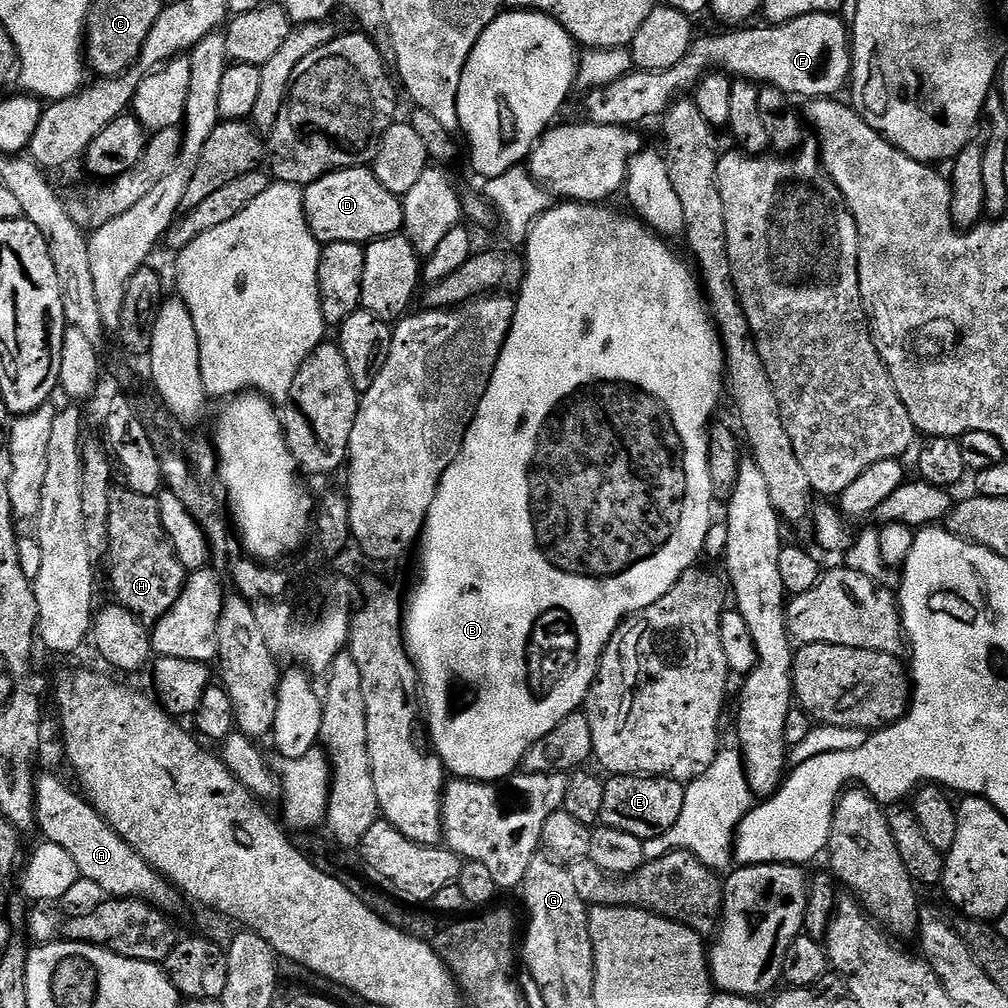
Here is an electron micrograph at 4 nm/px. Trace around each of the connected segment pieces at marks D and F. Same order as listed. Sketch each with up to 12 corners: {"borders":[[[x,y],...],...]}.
{"borders":[[[371,167],[303,189],[321,245],[361,246],[404,227],[404,205]],[[839,15],[693,39],[678,66],[587,93],[593,124],[663,117],[713,70],[789,97],[852,75]]]}

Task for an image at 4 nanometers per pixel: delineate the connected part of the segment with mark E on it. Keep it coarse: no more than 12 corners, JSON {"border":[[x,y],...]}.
{"border":[[669,776],[604,780],[603,827],[639,840],[678,822],[685,785]]}

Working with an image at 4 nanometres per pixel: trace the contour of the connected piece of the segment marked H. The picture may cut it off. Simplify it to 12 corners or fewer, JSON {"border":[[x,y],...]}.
{"border":[[156,496],[110,498],[108,584],[155,625],[186,573]]}

